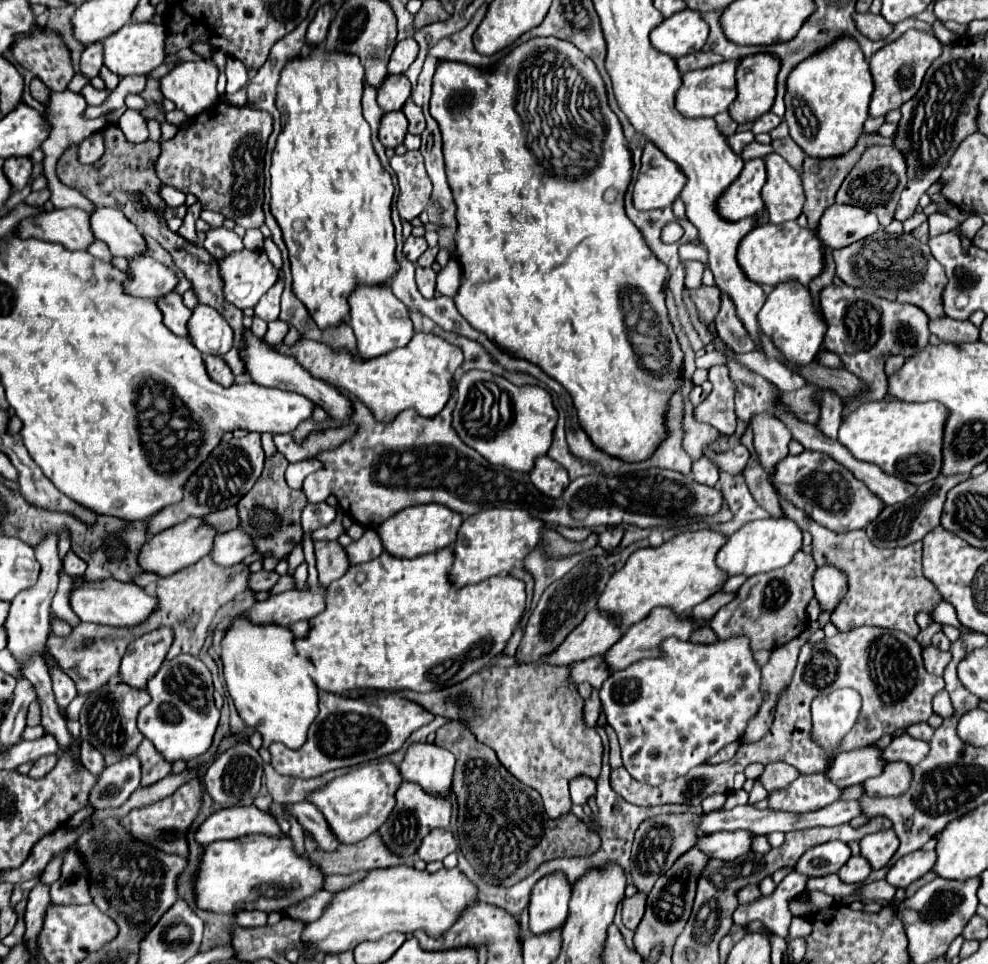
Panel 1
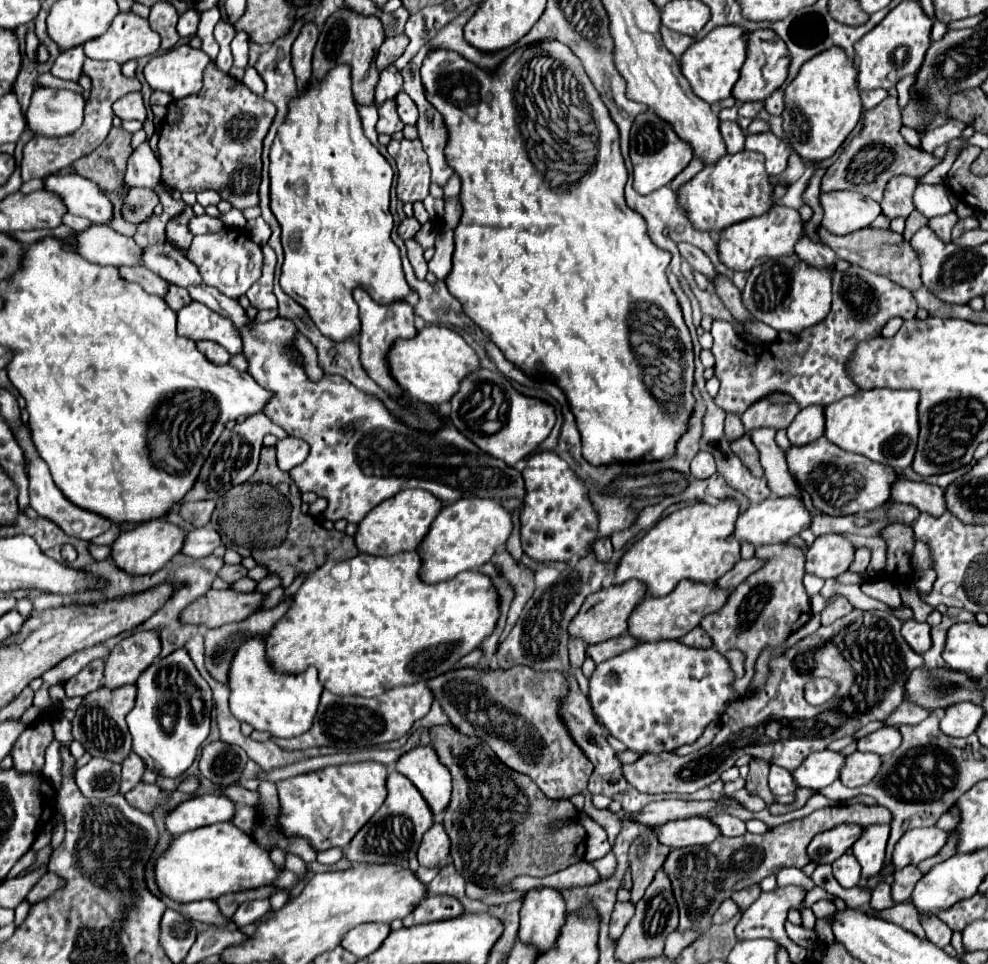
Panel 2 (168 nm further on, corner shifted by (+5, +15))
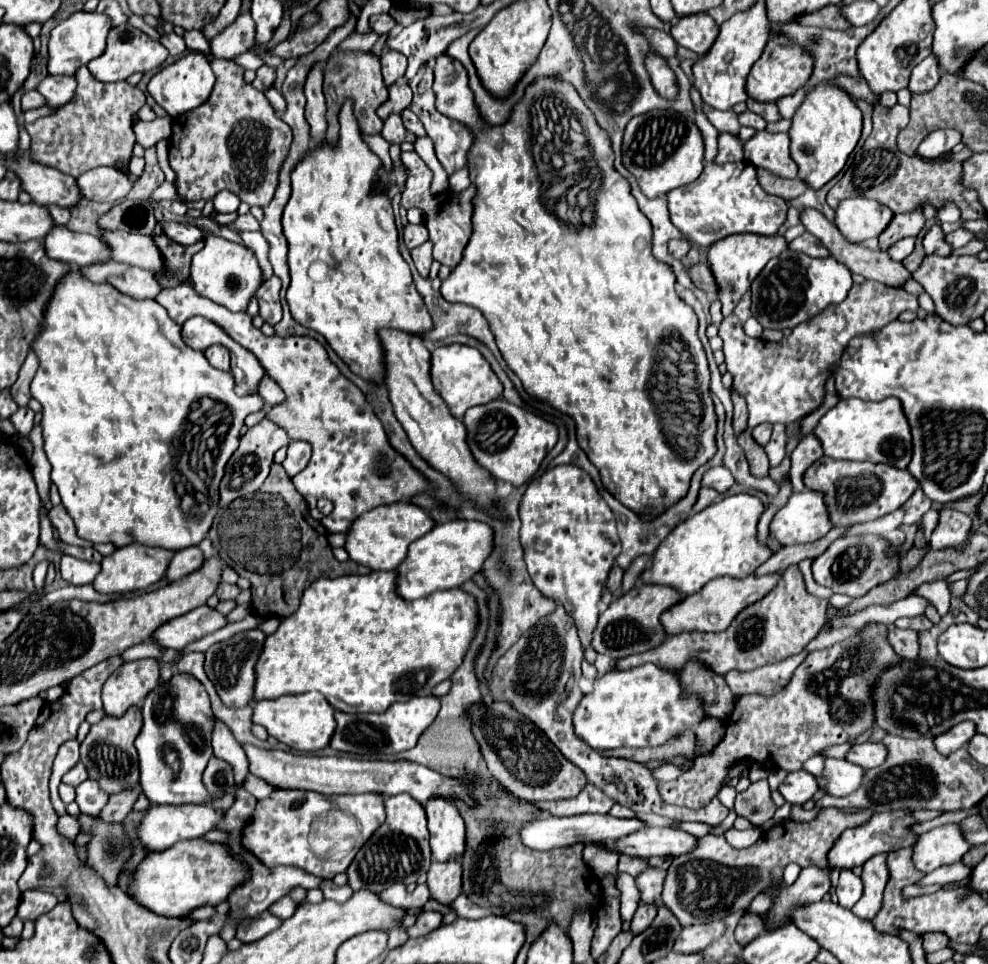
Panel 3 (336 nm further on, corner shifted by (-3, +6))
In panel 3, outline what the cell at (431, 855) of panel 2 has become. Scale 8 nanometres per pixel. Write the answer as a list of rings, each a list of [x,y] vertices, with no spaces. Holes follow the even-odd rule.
[[[458,860],[432,862],[426,884],[428,884],[432,900],[436,900],[444,906],[450,906],[456,900],[456,896],[460,896],[460,892],[462,892],[460,862]]]

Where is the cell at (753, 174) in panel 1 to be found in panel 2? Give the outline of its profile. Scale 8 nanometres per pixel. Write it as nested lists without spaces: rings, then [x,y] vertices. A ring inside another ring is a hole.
[[[740,151],[736,155],[724,155],[716,165],[702,169],[696,177],[684,183],[678,191],[678,201],[686,209],[696,229],[722,231],[738,221],[766,213],[772,207],[772,185],[764,169],[764,155],[756,151]]]

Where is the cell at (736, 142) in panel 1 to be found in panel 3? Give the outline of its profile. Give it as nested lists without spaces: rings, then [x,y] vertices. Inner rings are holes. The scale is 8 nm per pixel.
[[[722,132],[718,136],[718,156],[716,164],[726,164],[726,162],[740,162],[744,160],[744,150],[742,150],[742,140],[734,134]]]

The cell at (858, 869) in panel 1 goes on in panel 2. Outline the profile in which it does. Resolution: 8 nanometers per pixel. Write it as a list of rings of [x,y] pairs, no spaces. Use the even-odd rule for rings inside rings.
[[[844,853],[842,857],[838,857],[832,863],[832,869],[842,887],[854,887],[860,881],[860,863],[856,861],[856,857],[852,857],[852,853]]]

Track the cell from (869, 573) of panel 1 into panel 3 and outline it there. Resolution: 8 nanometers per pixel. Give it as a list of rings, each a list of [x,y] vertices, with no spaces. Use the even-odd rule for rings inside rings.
[[[774,424],[774,432],[770,442],[764,446],[768,458],[770,458],[770,466],[778,466],[784,456],[786,456],[786,434],[784,434],[786,426],[784,424]]]

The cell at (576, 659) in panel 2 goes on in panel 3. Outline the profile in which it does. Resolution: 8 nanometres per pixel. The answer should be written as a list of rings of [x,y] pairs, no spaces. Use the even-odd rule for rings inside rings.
[[[556,466],[528,484],[520,502],[520,520],[520,544],[534,586],[542,596],[564,606],[576,622],[582,646],[590,646],[598,620],[598,602],[620,554],[620,540],[610,506],[582,468]]]

